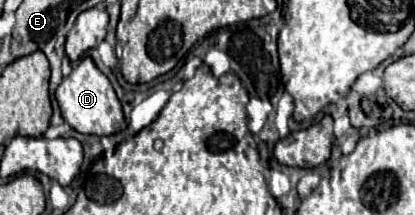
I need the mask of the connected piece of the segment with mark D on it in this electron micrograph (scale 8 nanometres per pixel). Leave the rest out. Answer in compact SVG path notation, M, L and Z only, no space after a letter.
M85 56L79 62L79 66L75 66L73 72L63 78L63 82L59 84L59 88L55 92L55 98L61 106L61 114L63 114L65 122L81 134L109 136L109 134L123 132L127 128L123 110L121 110L121 102L115 96L115 90L113 90L109 78L95 66L95 62L89 56Z

